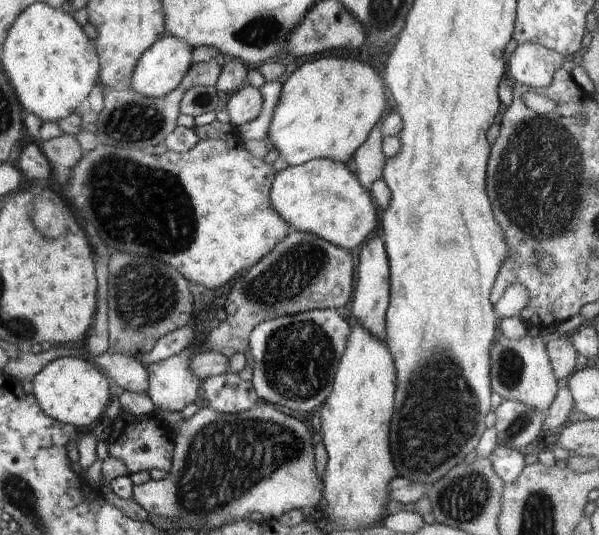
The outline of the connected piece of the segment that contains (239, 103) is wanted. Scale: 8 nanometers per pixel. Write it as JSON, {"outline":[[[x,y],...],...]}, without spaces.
{"outline":[[[245,86],[237,90],[229,102],[227,102],[227,110],[229,123],[233,128],[237,128],[242,124],[247,124],[255,120],[261,114],[263,108],[263,98],[259,88],[254,86]]]}

